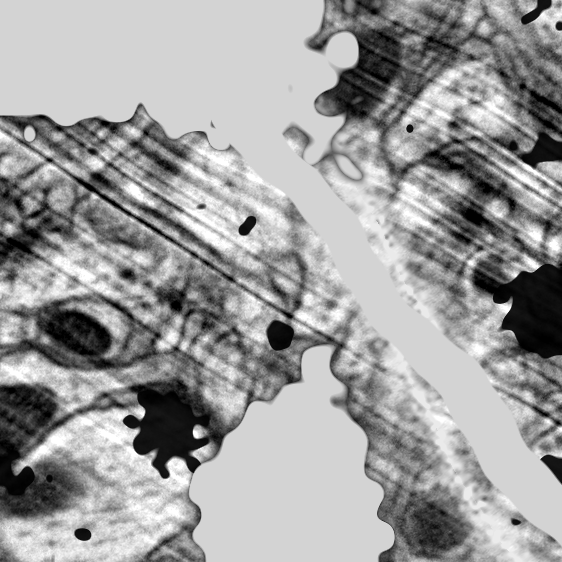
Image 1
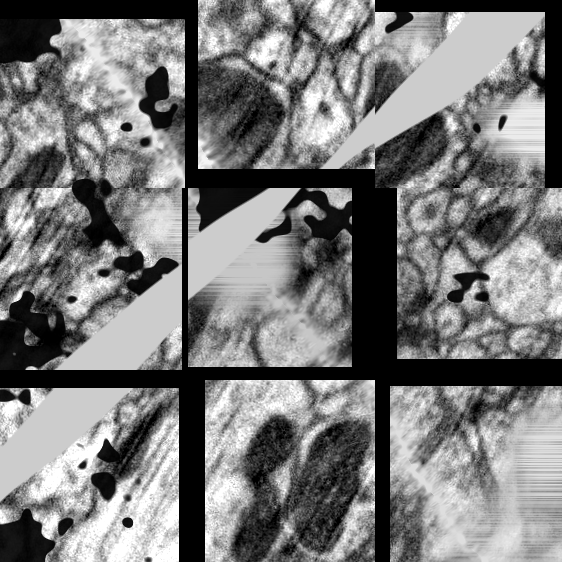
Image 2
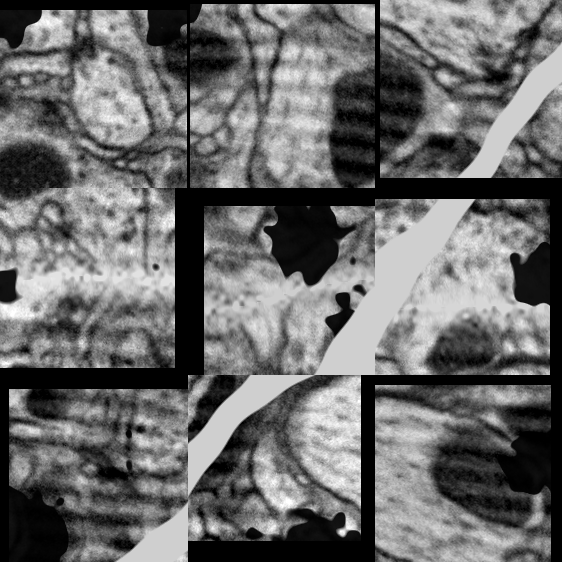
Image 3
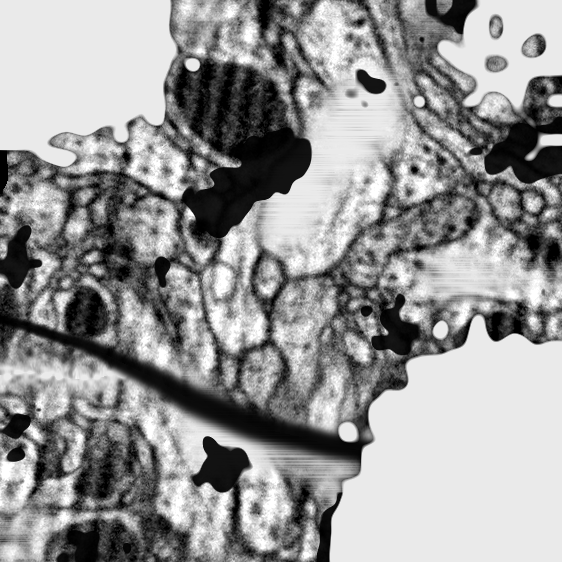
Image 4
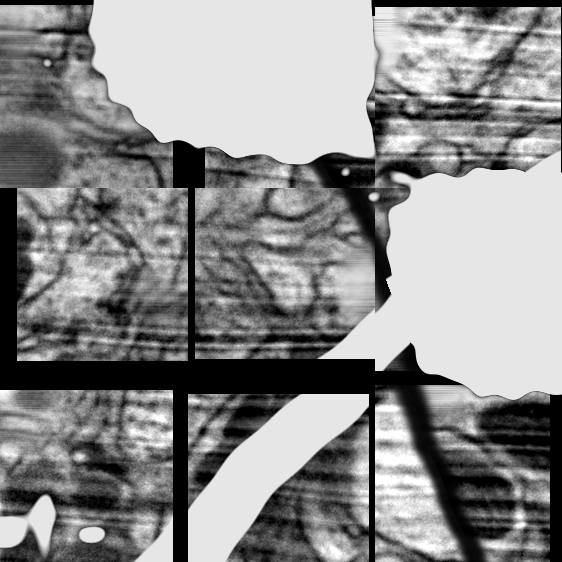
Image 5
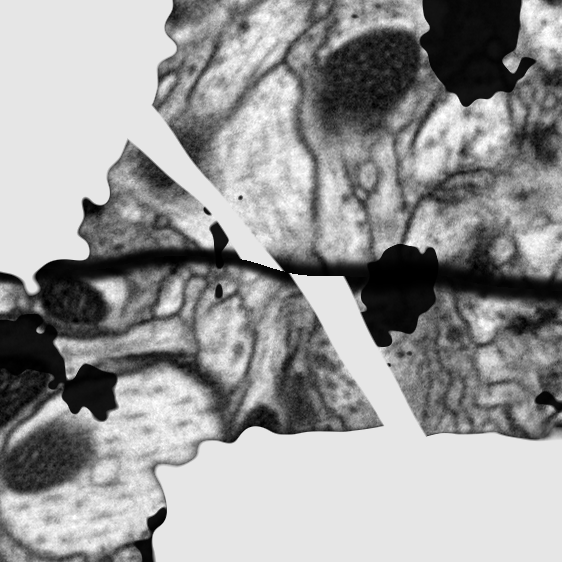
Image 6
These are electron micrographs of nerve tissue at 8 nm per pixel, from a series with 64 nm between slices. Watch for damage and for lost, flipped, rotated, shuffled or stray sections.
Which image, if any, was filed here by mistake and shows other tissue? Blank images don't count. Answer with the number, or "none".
2

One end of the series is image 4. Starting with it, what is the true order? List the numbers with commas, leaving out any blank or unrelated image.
4, 1, 6, 5, 3

